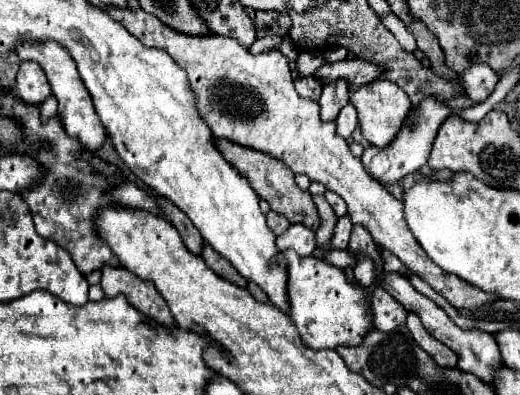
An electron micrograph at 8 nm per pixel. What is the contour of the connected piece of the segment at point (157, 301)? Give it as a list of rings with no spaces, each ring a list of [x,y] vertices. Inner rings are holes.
[[[105,266],[101,274],[103,274],[101,288],[105,292],[105,298],[115,298],[117,294],[123,294],[135,310],[143,312],[157,324],[167,328],[175,326],[165,300],[151,282],[137,278],[133,272],[127,272],[125,268],[113,268],[113,266]]]

